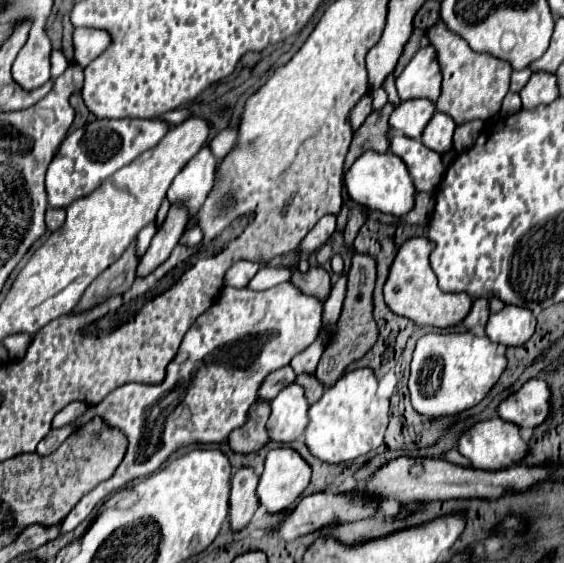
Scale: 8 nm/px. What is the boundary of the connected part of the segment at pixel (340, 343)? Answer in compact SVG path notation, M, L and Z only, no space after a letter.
M367 255L351 257L351 267L349 267L349 273L347 273L347 295L345 295L345 301L343 301L343 311L341 311L341 317L339 317L339 321L335 325L333 339L325 347L323 357L321 357L321 361L317 365L319 379L315 375L309 375L309 373L297 375L299 385L305 387L305 397L309 399L309 403L315 403L323 393L323 385L333 385L339 379L339 375L347 369L347 365L353 363L355 359L363 357L373 347L373 343L377 341L377 325L373 321L373 297L371 297L373 295L373 285L375 285L375 261L371 257L367 257Z

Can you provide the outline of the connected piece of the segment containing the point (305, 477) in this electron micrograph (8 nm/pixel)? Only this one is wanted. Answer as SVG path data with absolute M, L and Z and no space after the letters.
M271 449L257 487L259 501L271 513L287 509L309 485L309 479L311 467L295 449Z

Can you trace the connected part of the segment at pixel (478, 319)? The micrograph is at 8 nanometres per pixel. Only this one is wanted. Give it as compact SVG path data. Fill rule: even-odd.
M479 297L479 299L473 301L473 307L471 307L469 315L463 319L463 325L465 325L467 329L471 329L471 327L477 325L477 323L485 325L485 323L487 323L487 317L489 317L489 305L487 305L487 299Z

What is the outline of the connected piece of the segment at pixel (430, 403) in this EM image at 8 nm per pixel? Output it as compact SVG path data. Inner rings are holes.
M471 331L465 333L427 333L417 341L413 361L409 393L417 413L427 417L441 417L465 411L477 405L487 391L497 383L505 369L505 355L499 355L499 345L487 337L477 337Z

